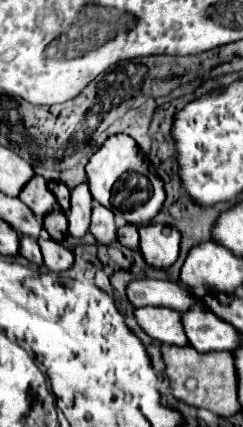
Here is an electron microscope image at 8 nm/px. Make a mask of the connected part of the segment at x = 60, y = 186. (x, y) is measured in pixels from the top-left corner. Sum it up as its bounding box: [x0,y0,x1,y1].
[48,181,70,211]

